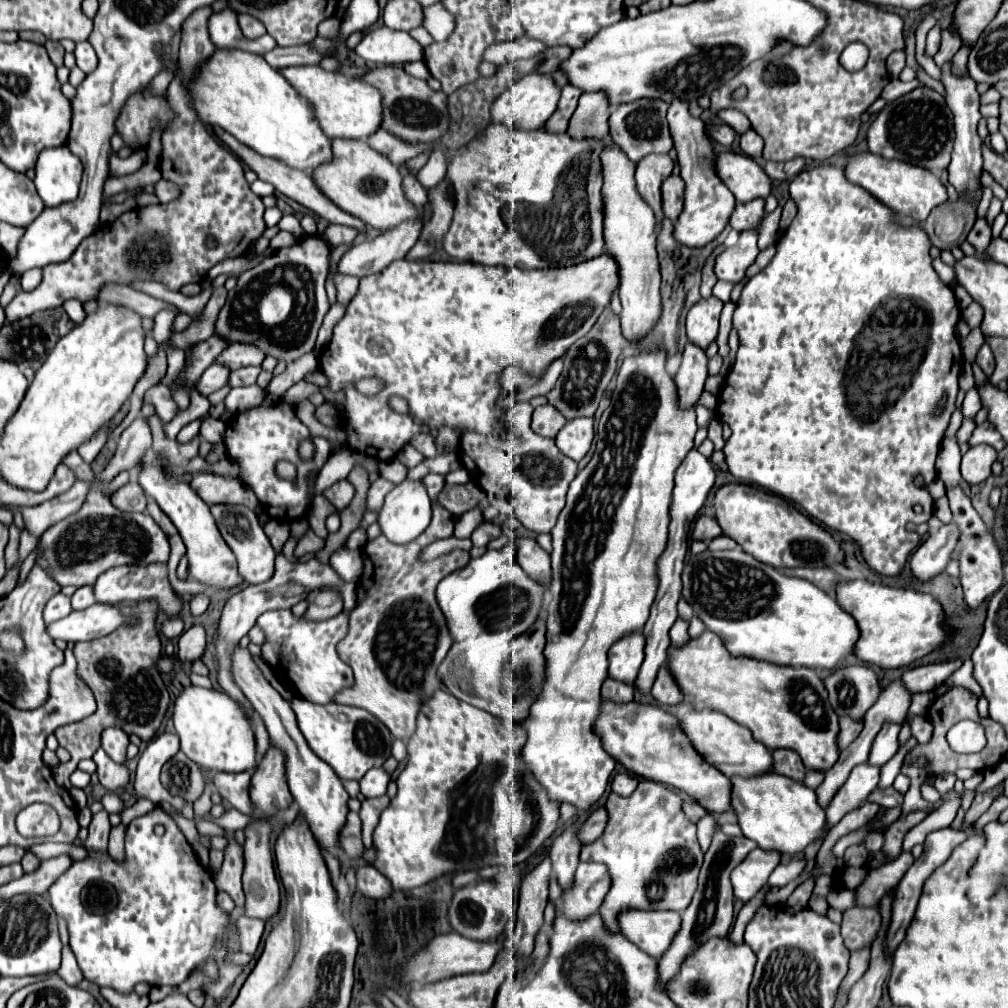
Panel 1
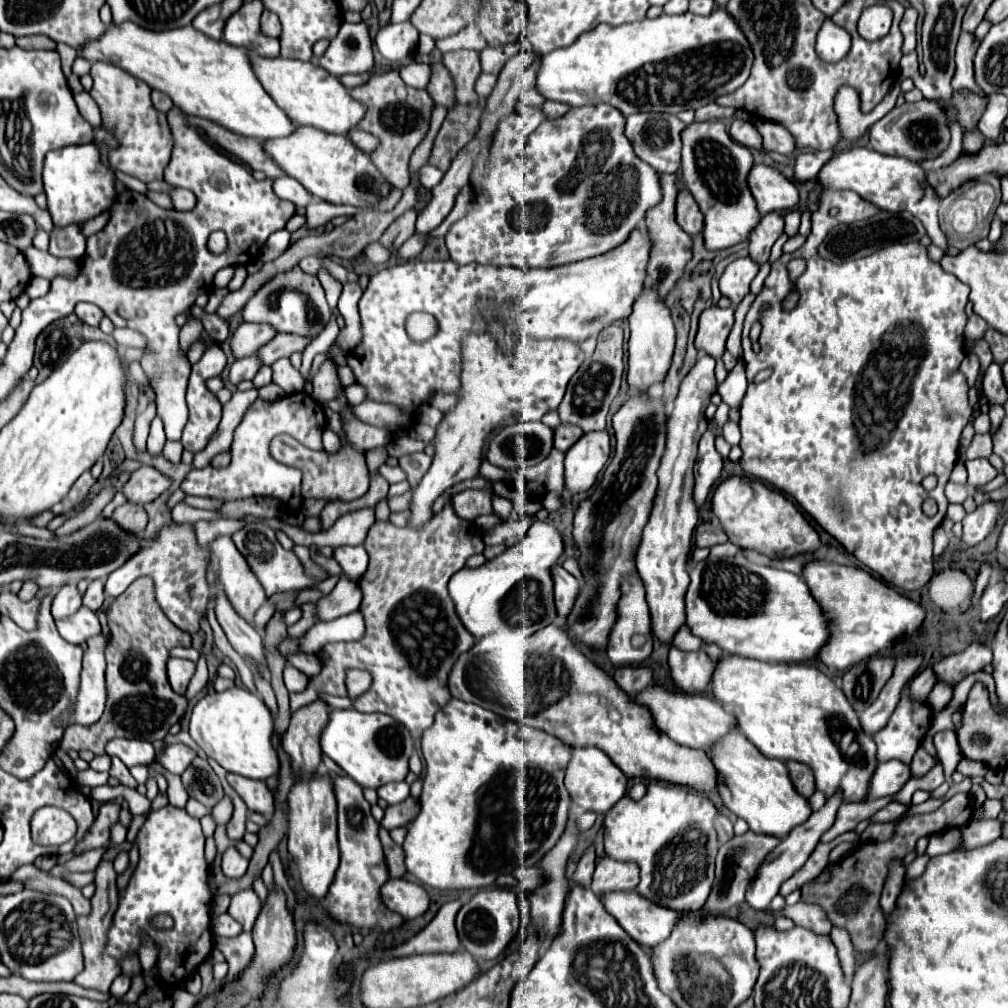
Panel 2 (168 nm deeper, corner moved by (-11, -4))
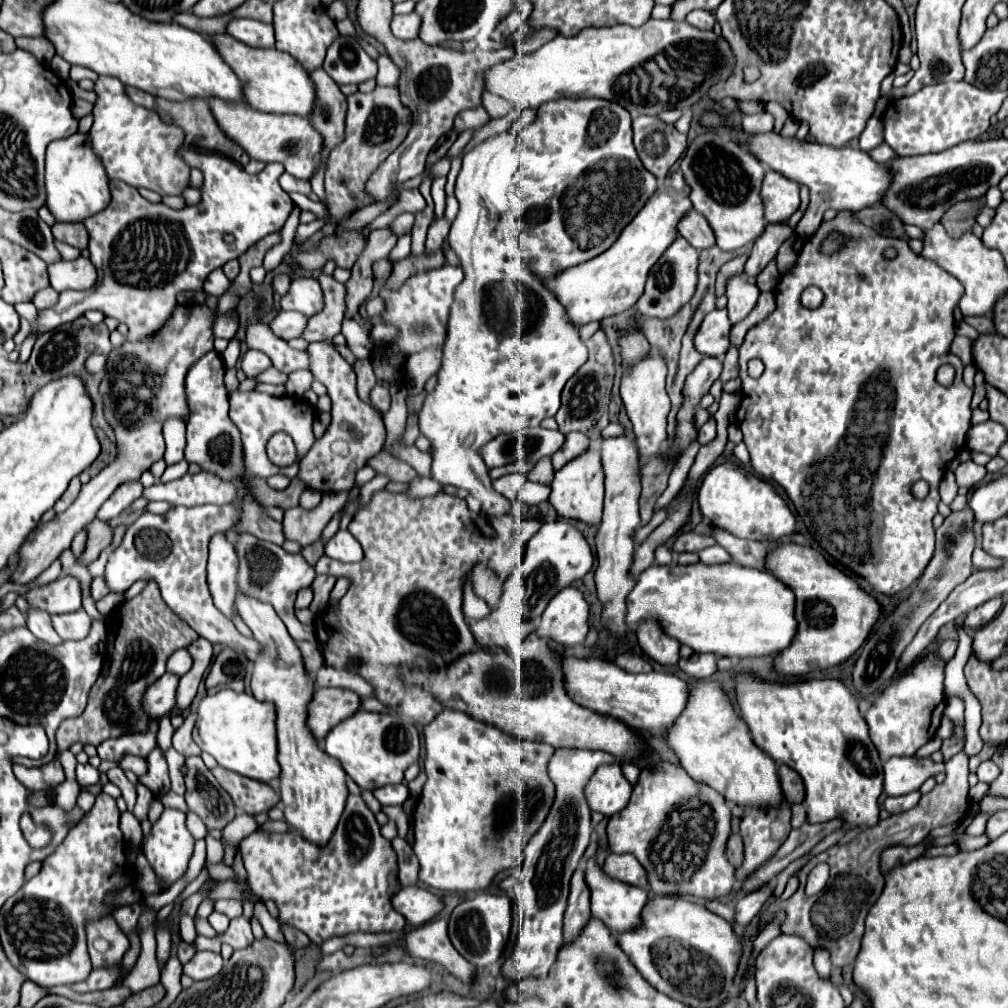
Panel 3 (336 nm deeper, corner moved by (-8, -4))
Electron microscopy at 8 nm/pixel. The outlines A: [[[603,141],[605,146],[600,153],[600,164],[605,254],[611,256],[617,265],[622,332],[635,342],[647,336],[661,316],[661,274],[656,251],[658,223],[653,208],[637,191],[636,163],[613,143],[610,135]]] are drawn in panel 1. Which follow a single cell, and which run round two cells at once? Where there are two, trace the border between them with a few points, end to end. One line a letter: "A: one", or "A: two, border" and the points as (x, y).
A: one

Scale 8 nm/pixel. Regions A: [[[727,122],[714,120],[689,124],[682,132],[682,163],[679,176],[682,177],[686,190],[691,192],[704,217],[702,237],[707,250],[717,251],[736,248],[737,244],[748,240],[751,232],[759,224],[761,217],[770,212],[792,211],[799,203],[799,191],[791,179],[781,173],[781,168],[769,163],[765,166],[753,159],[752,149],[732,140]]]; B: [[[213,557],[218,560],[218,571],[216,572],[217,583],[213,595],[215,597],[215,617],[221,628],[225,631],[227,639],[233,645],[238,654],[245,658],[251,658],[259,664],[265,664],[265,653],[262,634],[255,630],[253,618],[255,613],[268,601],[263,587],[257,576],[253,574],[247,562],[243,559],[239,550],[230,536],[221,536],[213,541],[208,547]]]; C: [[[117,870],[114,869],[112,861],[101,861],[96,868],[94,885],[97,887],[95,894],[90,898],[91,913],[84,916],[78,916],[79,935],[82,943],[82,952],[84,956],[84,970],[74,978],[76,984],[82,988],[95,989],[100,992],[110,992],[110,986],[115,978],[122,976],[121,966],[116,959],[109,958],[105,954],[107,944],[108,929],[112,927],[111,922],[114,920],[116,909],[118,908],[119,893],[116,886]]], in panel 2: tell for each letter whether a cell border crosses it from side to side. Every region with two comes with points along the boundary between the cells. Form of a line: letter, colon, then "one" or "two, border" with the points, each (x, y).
A: two, border (757, 161), (747, 174), (747, 185), (761, 216)
B: two, border (217, 581), (232, 607), (251, 625)
C: one

